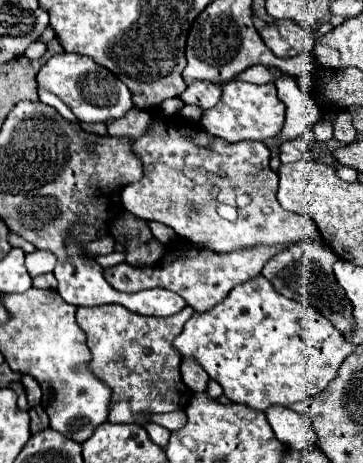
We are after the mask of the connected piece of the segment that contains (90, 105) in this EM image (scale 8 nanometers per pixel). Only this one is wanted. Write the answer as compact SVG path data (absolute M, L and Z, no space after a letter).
M55 54L39 70L37 84L57 94L79 122L105 122L109 118L121 118L133 108L129 88L121 80L117 80L109 70L103 70L103 66L91 62L91 58L79 58L77 54Z

